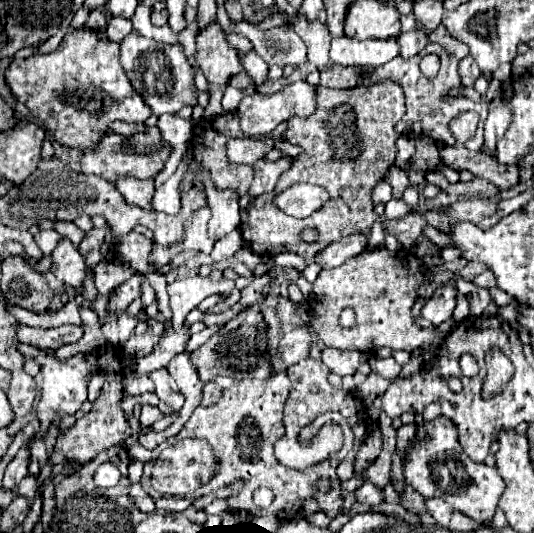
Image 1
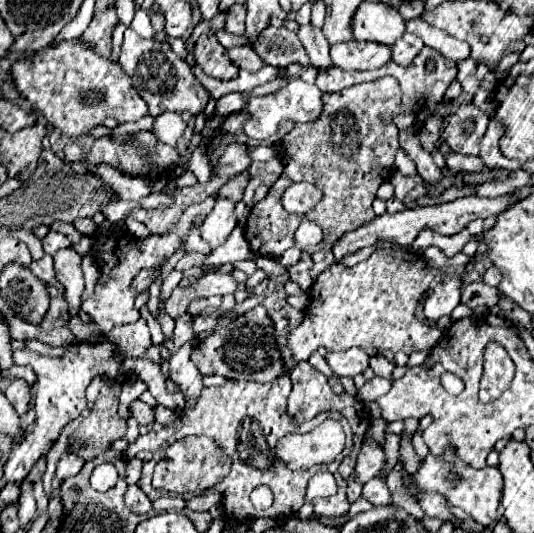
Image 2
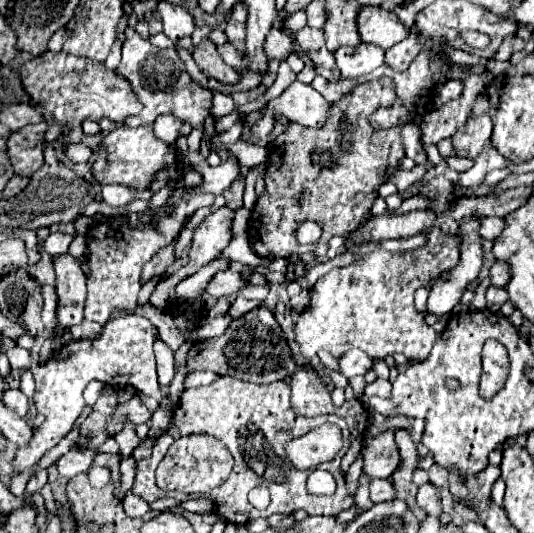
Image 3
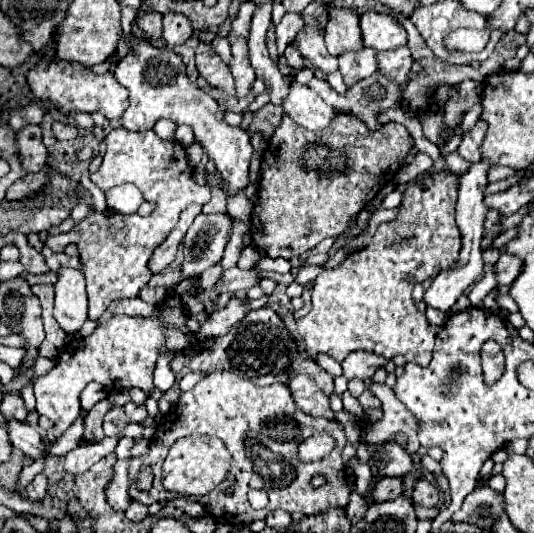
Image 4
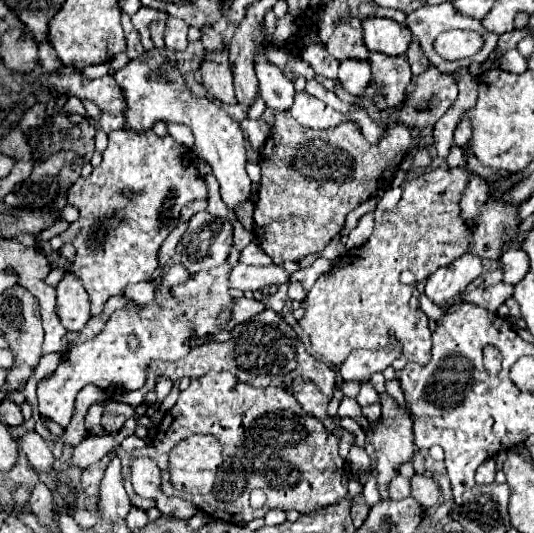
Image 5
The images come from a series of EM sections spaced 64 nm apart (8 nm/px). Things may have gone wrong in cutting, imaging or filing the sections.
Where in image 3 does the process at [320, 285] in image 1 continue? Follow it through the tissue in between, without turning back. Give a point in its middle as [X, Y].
[370, 307]

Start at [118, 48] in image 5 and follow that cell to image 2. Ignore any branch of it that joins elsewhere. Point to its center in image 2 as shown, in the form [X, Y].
[100, 34]

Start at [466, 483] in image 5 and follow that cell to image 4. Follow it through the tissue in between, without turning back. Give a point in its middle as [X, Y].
[457, 413]

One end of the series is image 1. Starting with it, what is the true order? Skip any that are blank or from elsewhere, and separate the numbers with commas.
1, 2, 3, 4, 5

